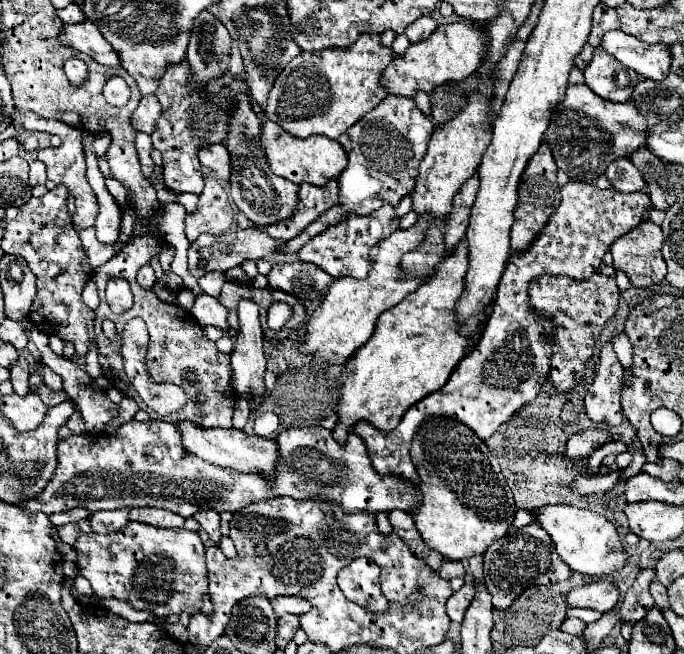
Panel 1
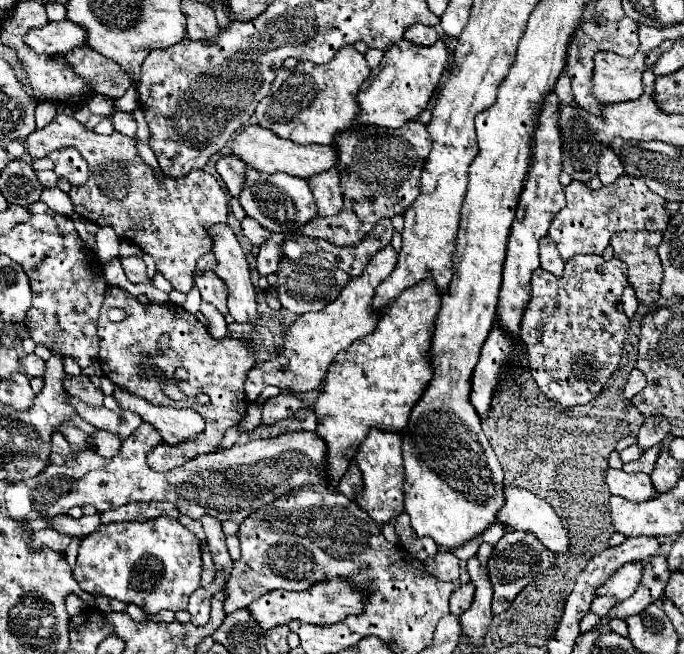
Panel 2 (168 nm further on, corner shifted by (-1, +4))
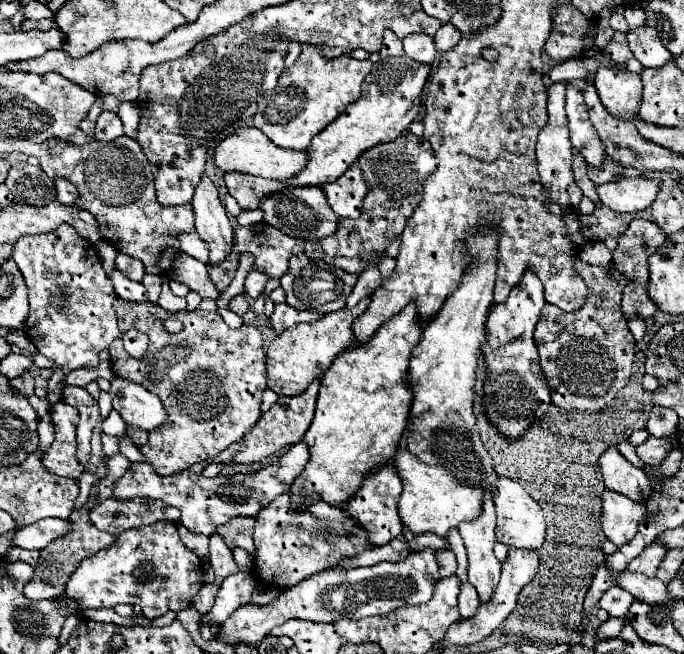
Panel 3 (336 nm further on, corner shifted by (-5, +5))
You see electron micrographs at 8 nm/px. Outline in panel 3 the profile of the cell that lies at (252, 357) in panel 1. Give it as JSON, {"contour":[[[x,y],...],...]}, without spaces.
{"contour":[[[202,175],[202,181],[194,189],[194,231],[210,249],[210,263],[218,265],[232,251],[234,231],[228,221],[226,209],[218,199],[218,189],[214,183]]]}

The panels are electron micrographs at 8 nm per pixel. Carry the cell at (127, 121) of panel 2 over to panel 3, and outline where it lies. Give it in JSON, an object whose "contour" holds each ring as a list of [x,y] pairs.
{"contour":[[[104,111],[98,121],[96,121],[96,127],[94,127],[94,139],[106,139],[106,141],[112,141],[114,137],[122,137],[124,135],[124,127],[122,127],[122,121],[116,113],[110,113],[110,111]]]}

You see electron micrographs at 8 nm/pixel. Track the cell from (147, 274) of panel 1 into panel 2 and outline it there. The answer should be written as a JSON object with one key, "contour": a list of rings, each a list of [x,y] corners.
{"contour":[[[128,256],[122,258],[122,268],[128,276],[128,280],[132,284],[140,284],[140,282],[148,282],[148,274],[146,274],[146,264],[140,256]]]}

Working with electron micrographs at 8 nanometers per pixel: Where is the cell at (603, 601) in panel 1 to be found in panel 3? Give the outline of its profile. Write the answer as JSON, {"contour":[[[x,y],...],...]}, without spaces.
{"contour":[[[646,545],[644,551],[634,557],[630,563],[628,563],[628,569],[630,571],[638,571],[646,577],[654,577],[654,573],[658,571],[658,565],[662,563],[662,557],[666,555],[666,547],[664,545]]]}

